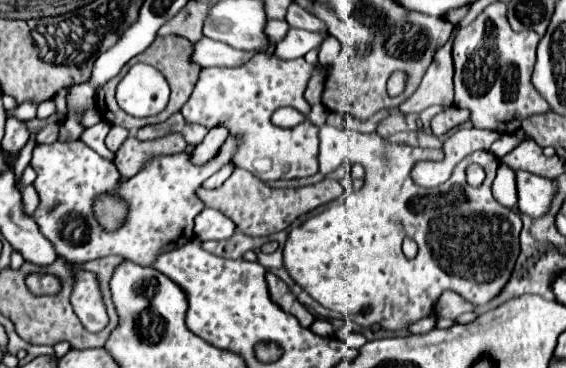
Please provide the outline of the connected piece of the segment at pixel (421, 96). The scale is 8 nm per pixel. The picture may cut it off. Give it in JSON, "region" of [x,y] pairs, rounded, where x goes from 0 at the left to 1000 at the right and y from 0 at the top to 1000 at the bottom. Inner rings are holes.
{"region":[[[793,103],[786,125],[769,141],[769,158],[747,207],[740,245],[705,288],[708,310],[740,310],[765,283],[797,288],[800,283],[800,109]]]}

